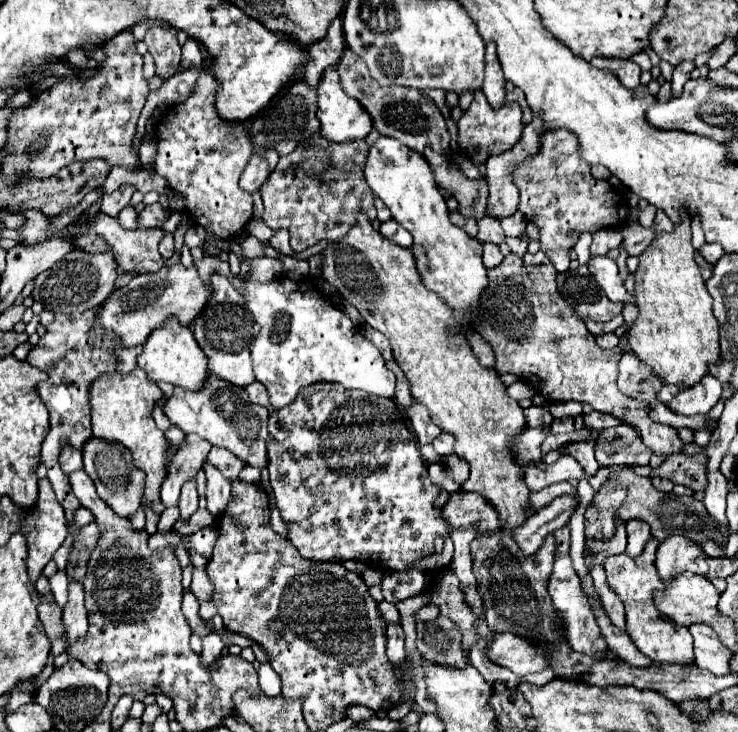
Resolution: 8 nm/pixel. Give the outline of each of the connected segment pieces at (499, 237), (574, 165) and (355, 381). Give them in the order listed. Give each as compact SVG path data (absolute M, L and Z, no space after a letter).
M479 220L479 234L477 234L479 242L489 242L489 244L501 244L505 240L505 234L501 230L501 224L497 220Z
M553 130L541 136L539 152L523 162L513 174L513 184L519 188L519 210L527 220L539 226L541 230L541 250L551 258L555 270L563 272L569 268L569 250L575 246L577 238L571 238L569 232L597 232L601 228L621 228L627 224L627 202L621 192L617 192L609 182L597 180L591 176L589 164L577 156L577 138L569 130Z
M275 278L267 284L251 280L245 282L245 300L255 322L261 326L251 346L251 356L255 378L267 388L271 410L291 404L301 388L319 380L393 398L395 374L385 366L381 352L311 280L295 282L289 278Z

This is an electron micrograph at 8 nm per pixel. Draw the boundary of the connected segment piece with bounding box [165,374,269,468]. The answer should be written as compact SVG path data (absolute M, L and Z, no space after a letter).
M209 374L209 380L205 382L205 388L201 392L189 392L175 388L173 396L169 398L165 406L167 418L179 426L185 434L197 434L211 442L213 446L227 448L237 458L241 458L245 464L255 468L267 466L267 418L269 410L263 406L257 406L245 396L243 388L237 388L233 384L227 384L219 376Z

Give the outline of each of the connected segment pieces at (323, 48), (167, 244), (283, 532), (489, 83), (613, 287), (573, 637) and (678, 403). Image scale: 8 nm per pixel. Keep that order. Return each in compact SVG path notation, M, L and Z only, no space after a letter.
M337 18L327 36L319 42L315 42L313 46L309 46L309 56L311 56L311 62L305 66L305 80L311 84L311 86L317 86L323 72L327 68L335 68L339 64L339 58L345 50L345 38L343 38L343 28L341 28L341 20Z
M165 234L161 244L159 244L159 254L166 260L173 256L175 253L174 237L173 234Z
M273 506L270 509L270 524L275 532L279 534L279 536L283 536L283 538L287 538L287 530L289 530L289 524L281 518L281 514L279 514L279 510Z
M489 42L487 44L487 66L485 66L485 82L483 82L483 94L487 96L489 104L493 108L501 108L505 104L505 76L503 76L503 70L501 70L501 64L499 64L499 58L497 58L497 50L495 50L495 44Z
M593 256L589 260L589 272L597 280L597 284L605 290L605 294L607 294L609 300L623 302L623 304L625 302L635 304L635 298L623 286L623 280L619 276L619 270L617 270L615 260L611 260L607 256Z
M569 526L559 528L557 532L553 532L553 536L555 536L555 542L557 542L557 550L555 550L555 564L553 564L553 572L549 576L547 590L549 590L549 596L553 600L555 610L565 618L567 642L575 652L581 652L581 654L587 654L587 656L607 656L609 654L607 642L601 636L601 630L599 630L599 624L597 624L597 620L591 612L591 606L581 592L579 576L573 570L573 564L571 564L571 558L569 558Z
M705 376L693 388L681 390L665 406L675 414L695 416L695 414L707 414L719 402L719 398L721 398L721 382L713 376Z

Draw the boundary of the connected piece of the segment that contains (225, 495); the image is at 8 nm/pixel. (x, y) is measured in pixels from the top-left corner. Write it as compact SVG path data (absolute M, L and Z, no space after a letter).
M205 464L205 474L207 474L207 488L205 488L205 498L207 498L207 510L213 516L219 516L225 512L229 498L231 498L231 484L213 468L211 464Z

